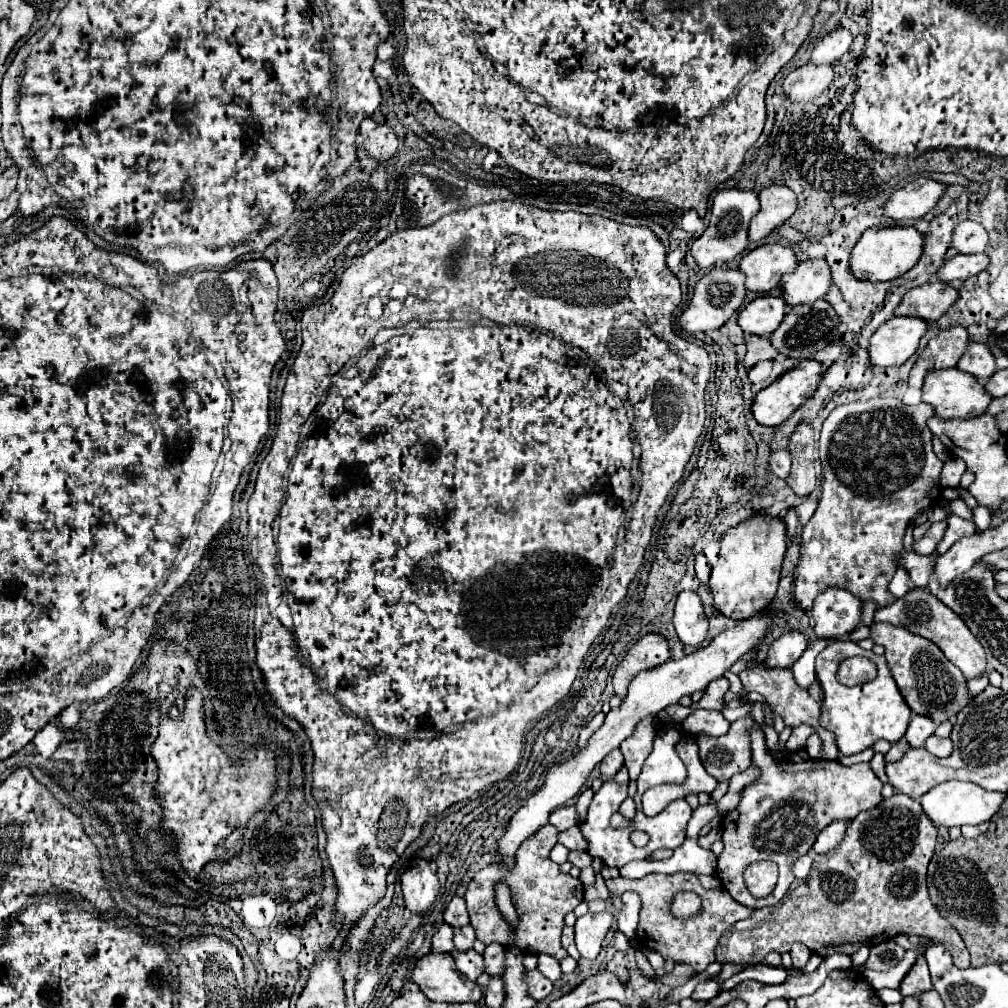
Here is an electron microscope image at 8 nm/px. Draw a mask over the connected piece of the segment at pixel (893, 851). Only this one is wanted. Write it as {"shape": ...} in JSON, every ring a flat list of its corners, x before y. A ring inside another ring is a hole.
{"shape":[[893,794,877,808,871,808,869,812,859,812,855,820,849,820,841,844,833,852,827,852,823,856,815,854,809,876,797,882,797,886,791,888,779,904,759,908,749,918,735,922,731,928,727,928,727,932,723,932,715,948,715,960,719,964,759,964,773,950,779,954,789,952,793,942,801,942,811,952,825,958,835,952,853,954,863,944,873,946,899,934,915,934,933,938,933,942,943,944,951,952,953,964,957,968,969,968,969,952,959,932,951,928,945,918,939,916,927,894,927,864,933,858,935,842,937,826,931,824,921,804,905,794]]}

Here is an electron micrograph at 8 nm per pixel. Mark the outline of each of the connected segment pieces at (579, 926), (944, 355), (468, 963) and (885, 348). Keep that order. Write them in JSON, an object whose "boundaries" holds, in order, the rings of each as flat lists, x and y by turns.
{"boundaries":[[[589,912,581,918,577,918,575,944,577,944,577,950,581,952,581,958,595,960,599,956,603,938,605,938,611,922,613,922,613,916,609,912,601,912,601,914]],[[955,324,947,330,941,330,935,338,929,340,925,350,917,358,917,362,915,362,915,366,909,374,909,386,921,388,923,376,927,372,957,366,957,362,963,356,967,344,969,344,969,334,961,324]],[[473,948,469,952,453,952,457,970,465,974,469,980,477,980,477,976,483,974,483,956,477,954]],[[895,316,883,322,869,342,869,360,873,366,899,366,917,352,927,322,909,316]]]}

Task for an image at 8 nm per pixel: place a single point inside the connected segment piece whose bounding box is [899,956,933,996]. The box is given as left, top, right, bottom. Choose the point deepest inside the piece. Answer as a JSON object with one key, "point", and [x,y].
{"point":[918,980]}

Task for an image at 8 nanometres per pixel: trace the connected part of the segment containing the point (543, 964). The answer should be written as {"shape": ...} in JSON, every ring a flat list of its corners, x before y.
{"shape":[[540,954,538,956,537,969,544,975,549,978,549,980,557,980,561,976,561,966,557,960,553,960,551,956,546,954]]}

